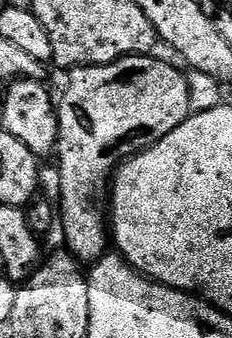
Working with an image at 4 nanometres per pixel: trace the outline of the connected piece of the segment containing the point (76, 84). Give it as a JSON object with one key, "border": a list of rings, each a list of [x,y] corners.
{"border":[[[131,56],[122,58],[119,62],[110,62],[107,66],[75,66],[69,71],[66,82],[66,91],[59,97],[56,102],[58,112],[58,148],[56,151],[56,159],[58,158],[58,194],[62,197],[62,234],[66,237],[65,249],[79,263],[87,262],[93,264],[102,259],[103,254],[108,250],[108,218],[102,215],[102,210],[98,207],[98,198],[107,197],[108,191],[112,186],[112,179],[119,166],[128,158],[134,157],[135,154],[142,153],[149,146],[156,145],[160,140],[164,140],[164,136],[168,136],[168,132],[172,132],[176,128],[180,128],[180,124],[184,124],[186,119],[192,113],[192,89],[186,83],[186,78],[174,66],[169,66],[166,62],[157,62],[154,56]]]}

